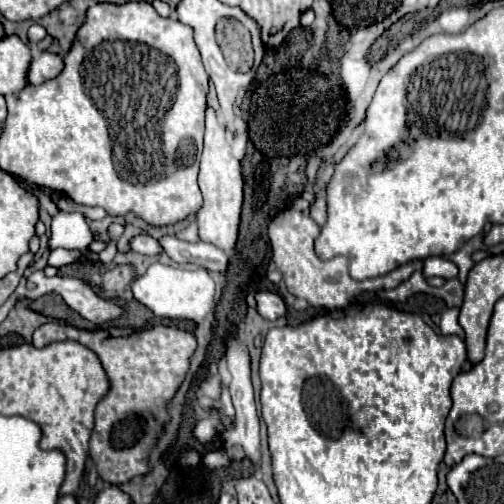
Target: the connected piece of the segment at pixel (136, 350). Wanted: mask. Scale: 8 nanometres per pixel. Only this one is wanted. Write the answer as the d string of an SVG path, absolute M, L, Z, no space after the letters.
M46 323L34 331L32 345L42 349L56 341L78 341L92 349L110 381L108 395L96 405L96 427L90 439L90 457L96 463L98 475L122 485L132 477L146 475L148 455L154 449L160 431L168 423L166 403L178 393L196 351L196 337L190 331L156 325L150 329L76 329L64 323Z

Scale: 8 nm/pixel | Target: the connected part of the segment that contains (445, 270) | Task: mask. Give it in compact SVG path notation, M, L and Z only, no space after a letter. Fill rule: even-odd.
M433 256L424 261L424 277L441 277L445 280L454 279L458 275L456 265L444 257ZM436 271L436 273L434 273Z

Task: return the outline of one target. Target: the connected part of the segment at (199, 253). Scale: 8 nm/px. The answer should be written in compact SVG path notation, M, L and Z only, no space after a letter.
M162 237L160 243L164 251L170 255L170 259L174 259L176 263L194 263L206 271L226 273L228 255L212 243L186 243L176 237Z

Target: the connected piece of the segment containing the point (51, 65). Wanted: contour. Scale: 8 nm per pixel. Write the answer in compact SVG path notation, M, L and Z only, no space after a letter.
M40 53L38 57L32 59L30 71L28 71L28 81L32 85L40 85L48 79L54 79L60 75L64 69L64 57L58 53Z

